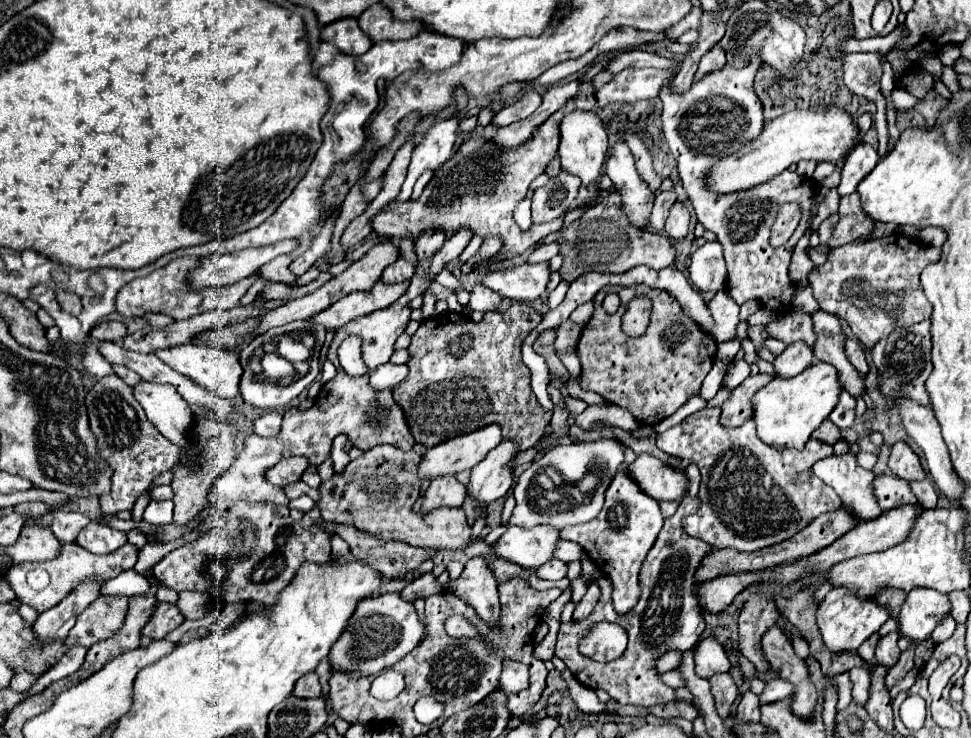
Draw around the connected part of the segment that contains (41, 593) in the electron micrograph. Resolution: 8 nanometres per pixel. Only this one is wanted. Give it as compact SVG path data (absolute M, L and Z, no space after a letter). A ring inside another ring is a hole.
M60 542L60 554L52 560L46 562L24 562L24 564L12 564L10 570L4 574L4 578L8 580L8 584L12 584L12 590L16 594L16 598L22 604L32 606L38 614L44 610L50 610L52 606L56 606L62 598L66 598L64 594L72 592L80 582L84 580L108 580L118 576L124 570L134 568L136 564L136 556L138 556L138 548L130 542L126 542L124 546L120 546L116 552L106 554L106 556L94 556L92 552L80 548L74 542ZM84 558L84 560L82 560Z

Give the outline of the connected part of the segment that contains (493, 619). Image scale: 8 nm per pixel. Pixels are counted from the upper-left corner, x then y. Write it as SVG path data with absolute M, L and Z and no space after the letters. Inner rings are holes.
M474 556L472 560L466 562L460 578L450 580L446 584L446 590L472 604L478 616L488 626L496 626L500 616L500 600L496 586L498 586L496 576L488 568L484 556Z

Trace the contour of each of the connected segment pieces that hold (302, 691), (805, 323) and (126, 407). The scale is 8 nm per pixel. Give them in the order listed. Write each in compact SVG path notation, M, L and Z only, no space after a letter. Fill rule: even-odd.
M314 672L308 674L308 676L302 676L302 678L296 682L292 694L298 696L298 698L318 698L318 696L320 696L318 676L316 676Z
M794 310L778 314L766 326L766 334L770 338L782 340L784 344L792 344L796 340L804 340L806 344L814 346L814 340L816 340L816 334L812 330L812 318L810 318L810 314L798 314Z
M110 374L92 386L92 390L86 394L86 408L100 458L106 460L106 464L114 470L112 490L98 498L100 510L104 514L132 510L154 478L172 470L172 466L180 460L180 448L156 432L156 426L146 418L142 406L132 396L132 388L116 374Z

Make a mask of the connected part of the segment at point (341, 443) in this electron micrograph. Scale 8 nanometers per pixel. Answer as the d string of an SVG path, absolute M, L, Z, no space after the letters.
M338 434L332 442L332 452L330 452L330 458L334 462L334 470L340 472L348 462L350 462L350 456L346 452L346 444L348 444L348 436L346 434Z

